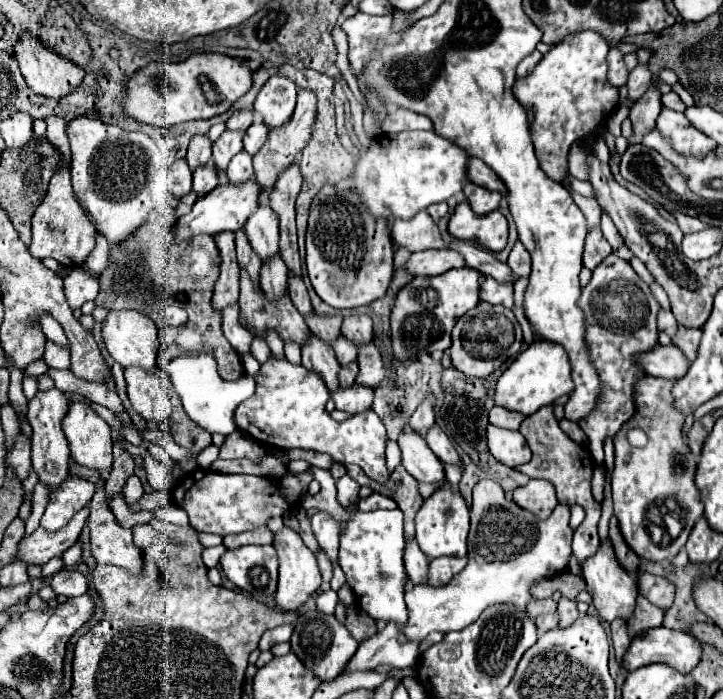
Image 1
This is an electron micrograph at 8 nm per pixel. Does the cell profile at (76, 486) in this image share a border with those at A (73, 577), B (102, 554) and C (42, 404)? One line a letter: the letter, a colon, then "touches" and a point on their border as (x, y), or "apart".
A: apart
B: touches (93, 495)
C: touches (60, 484)

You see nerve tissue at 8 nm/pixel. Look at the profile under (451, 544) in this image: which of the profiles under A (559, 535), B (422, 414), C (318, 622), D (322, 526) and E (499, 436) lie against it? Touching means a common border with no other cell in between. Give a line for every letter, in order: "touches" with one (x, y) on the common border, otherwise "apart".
A: touches (468, 531)
B: apart
C: apart
D: apart
E: apart

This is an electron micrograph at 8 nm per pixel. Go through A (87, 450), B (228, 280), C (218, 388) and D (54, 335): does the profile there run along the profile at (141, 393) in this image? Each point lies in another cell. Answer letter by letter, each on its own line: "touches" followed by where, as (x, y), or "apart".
A: apart
B: apart
C: touches (169, 379)
D: apart

